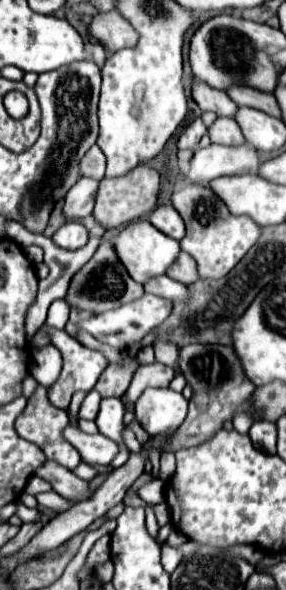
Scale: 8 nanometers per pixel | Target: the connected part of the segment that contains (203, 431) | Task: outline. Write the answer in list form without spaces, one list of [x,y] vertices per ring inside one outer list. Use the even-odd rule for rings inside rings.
[[[187,345],[179,351],[179,367],[185,375],[187,383],[193,387],[193,397],[189,401],[189,415],[187,421],[183,421],[181,429],[175,433],[175,437],[167,443],[165,451],[179,451],[183,447],[195,447],[203,441],[211,439],[227,419],[233,419],[233,413],[237,409],[245,409],[253,415],[249,407],[249,399],[253,393],[253,385],[243,377],[241,365],[233,353],[233,347],[223,345]]]

